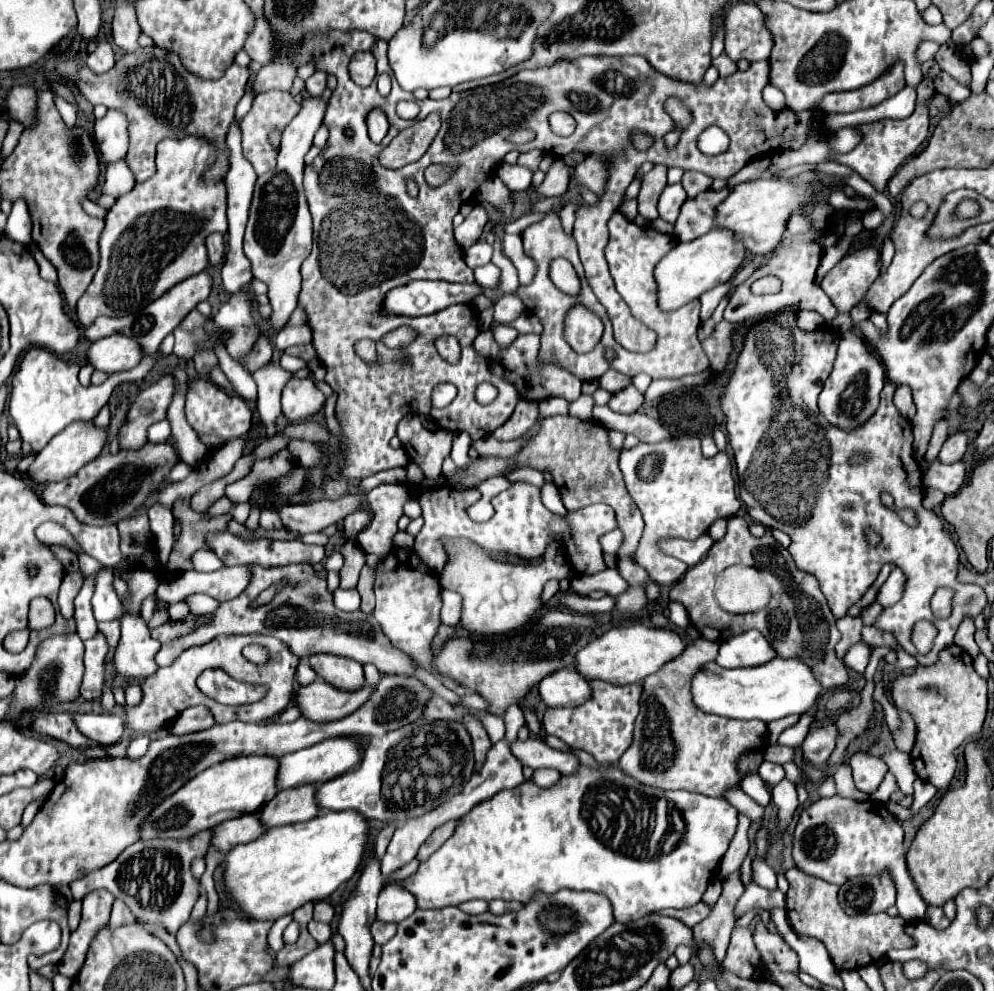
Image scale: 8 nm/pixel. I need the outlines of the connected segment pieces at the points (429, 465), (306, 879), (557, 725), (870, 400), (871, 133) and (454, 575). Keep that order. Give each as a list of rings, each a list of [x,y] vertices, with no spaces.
[[[408,415],[398,425],[398,437],[410,461],[420,465],[428,479],[438,479],[442,463],[450,455],[452,433],[444,429],[428,431],[418,417]]]
[[[322,811],[308,823],[294,823],[288,827],[272,827],[252,843],[238,845],[226,853],[224,885],[228,901],[238,905],[244,913],[260,921],[276,921],[292,913],[308,901],[322,901],[332,895],[344,881],[350,881],[368,849],[370,821],[358,811]]]
[[[592,681],[592,699],[574,709],[546,709],[544,713],[544,731],[562,739],[566,745],[574,749],[588,751],[598,763],[618,763],[622,753],[632,743],[634,721],[640,711],[640,695],[642,683],[632,685],[612,685],[608,681]]]
[[[854,331],[842,333],[834,369],[826,379],[822,393],[818,397],[818,409],[834,427],[846,431],[856,429],[876,413],[882,387],[884,387],[884,365],[880,363],[880,359],[874,357],[872,349]]]
[[[924,79],[918,85],[918,105],[916,111],[908,117],[908,119],[884,119],[878,123],[870,123],[870,125],[862,125],[864,131],[864,139],[862,143],[846,153],[846,155],[838,155],[834,161],[848,165],[850,169],[854,169],[858,175],[862,175],[868,183],[872,183],[878,191],[884,191],[890,177],[896,173],[898,167],[902,167],[910,157],[916,155],[916,151],[920,149],[920,145],[924,143],[926,135],[928,135],[928,107],[924,105],[926,99],[934,93],[934,83],[930,79]]]
[[[448,539],[448,543],[444,543],[444,549],[448,551],[448,563],[444,565],[444,571],[440,571],[440,583],[444,589],[462,595],[462,627],[478,635],[508,633],[520,625],[530,623],[534,613],[542,607],[540,593],[544,583],[548,579],[560,581],[564,577],[574,575],[574,567],[556,563],[556,557],[562,549],[562,543],[558,539],[548,545],[546,553],[542,555],[542,561],[534,565],[514,565],[496,561],[470,539]]]

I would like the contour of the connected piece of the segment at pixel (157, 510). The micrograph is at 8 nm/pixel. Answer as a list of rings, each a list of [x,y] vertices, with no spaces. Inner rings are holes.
[[[154,503],[150,507],[150,511],[148,511],[148,517],[150,517],[152,533],[156,535],[156,547],[158,547],[160,561],[166,563],[168,555],[172,551],[172,545],[174,545],[174,519],[172,519],[172,511],[168,511],[160,503]]]

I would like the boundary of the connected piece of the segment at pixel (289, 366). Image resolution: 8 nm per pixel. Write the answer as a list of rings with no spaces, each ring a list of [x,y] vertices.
[[[284,353],[284,355],[282,355],[282,359],[280,359],[280,365],[282,365],[286,371],[296,373],[296,371],[300,371],[300,369],[304,369],[304,367],[306,367],[306,361],[304,361],[304,359],[300,359],[300,357],[294,357],[294,355]]]

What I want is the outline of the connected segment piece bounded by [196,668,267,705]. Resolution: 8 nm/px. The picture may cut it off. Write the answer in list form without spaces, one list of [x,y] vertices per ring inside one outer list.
[[[210,668],[200,675],[196,682],[198,688],[208,697],[224,703],[224,705],[242,705],[254,703],[262,699],[267,689],[252,687],[248,683],[236,683],[228,679],[228,675],[221,668]]]

